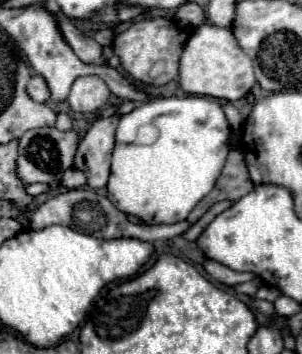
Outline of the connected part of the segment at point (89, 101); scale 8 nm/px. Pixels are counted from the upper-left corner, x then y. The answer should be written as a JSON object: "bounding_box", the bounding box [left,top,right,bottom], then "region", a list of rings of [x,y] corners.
{"bounding_box":[67,75,111,113],"region":[[[87,75],[87,77],[79,77],[73,87],[71,93],[67,97],[69,105],[73,111],[79,113],[93,113],[99,107],[103,107],[109,99],[111,91],[105,85],[105,81],[97,75]]]}

